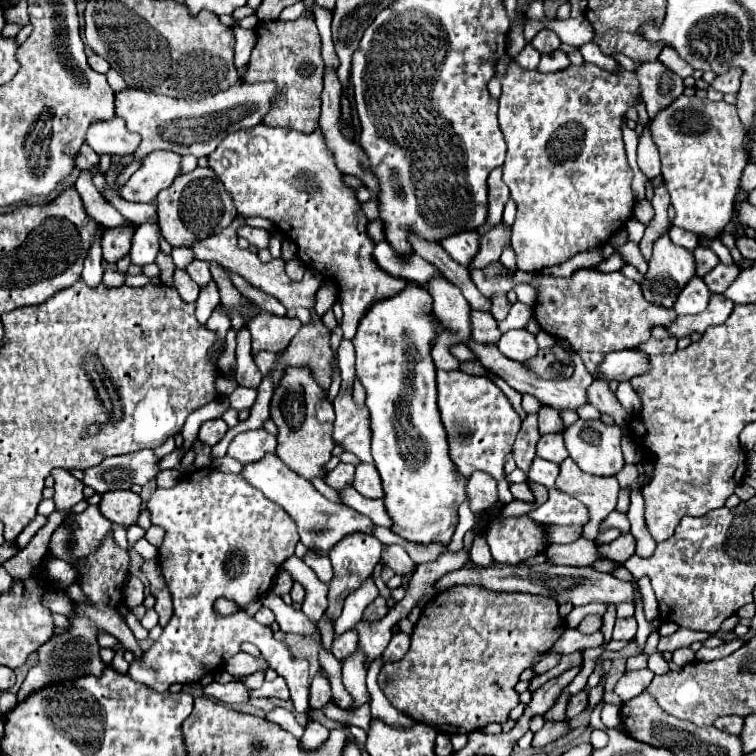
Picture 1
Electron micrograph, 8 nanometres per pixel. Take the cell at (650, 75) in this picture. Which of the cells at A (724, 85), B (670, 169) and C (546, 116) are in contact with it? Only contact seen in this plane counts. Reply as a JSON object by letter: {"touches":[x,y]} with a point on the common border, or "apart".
{"A":"apart","B":{"touches":[666,107]},"C":{"touches":[638,83]}}

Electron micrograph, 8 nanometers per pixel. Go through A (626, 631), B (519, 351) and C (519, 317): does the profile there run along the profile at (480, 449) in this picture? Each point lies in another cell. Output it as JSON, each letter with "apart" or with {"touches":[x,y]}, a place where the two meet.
{"A":"apart","B":"apart","C":"apart"}

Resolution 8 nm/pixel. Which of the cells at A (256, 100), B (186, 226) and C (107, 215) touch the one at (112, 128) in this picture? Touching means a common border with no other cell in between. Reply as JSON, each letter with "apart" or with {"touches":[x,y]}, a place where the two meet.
{"A":{"touches":[130,131]},"B":"apart","C":"apart"}

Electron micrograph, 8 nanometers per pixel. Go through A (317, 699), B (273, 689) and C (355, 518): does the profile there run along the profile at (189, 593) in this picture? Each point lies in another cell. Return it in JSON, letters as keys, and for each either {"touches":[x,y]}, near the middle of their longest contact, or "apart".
{"A":{"touches":[309,693]},"B":{"touches":[286,685]},"C":{"touches":[274,501]}}

